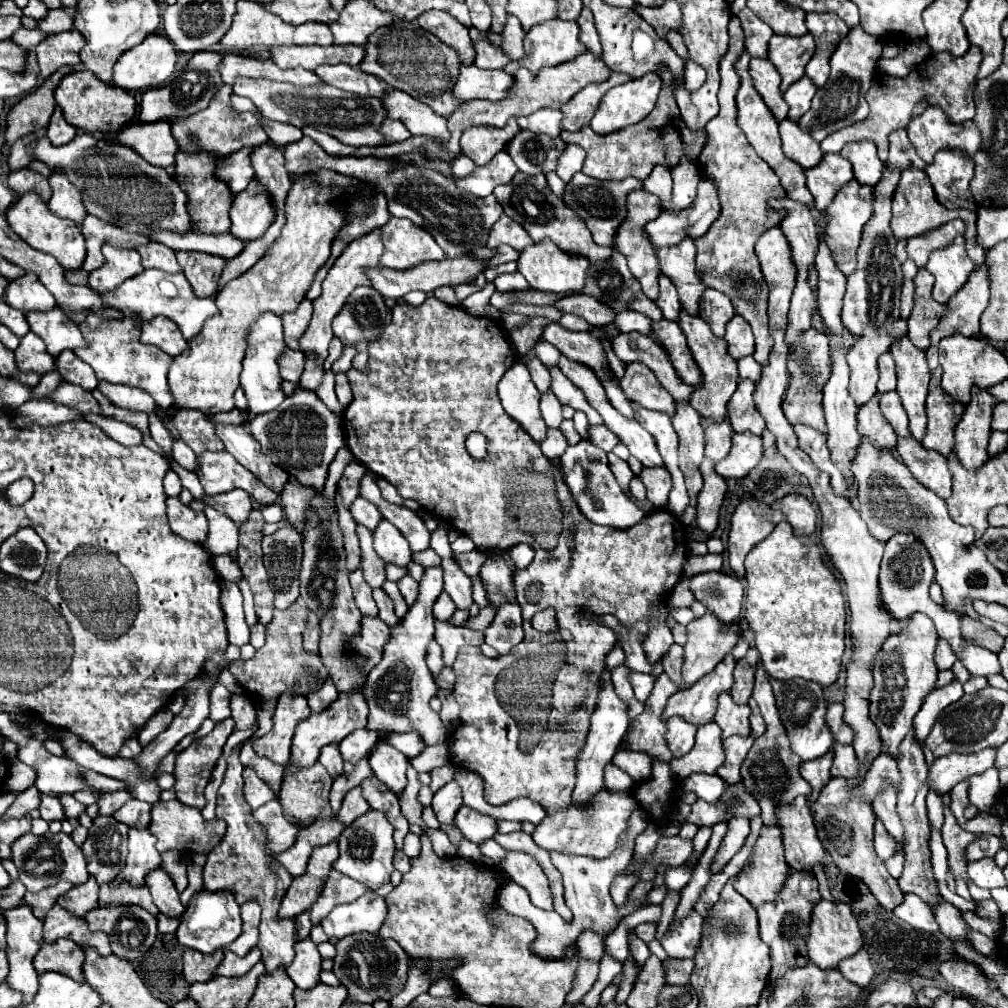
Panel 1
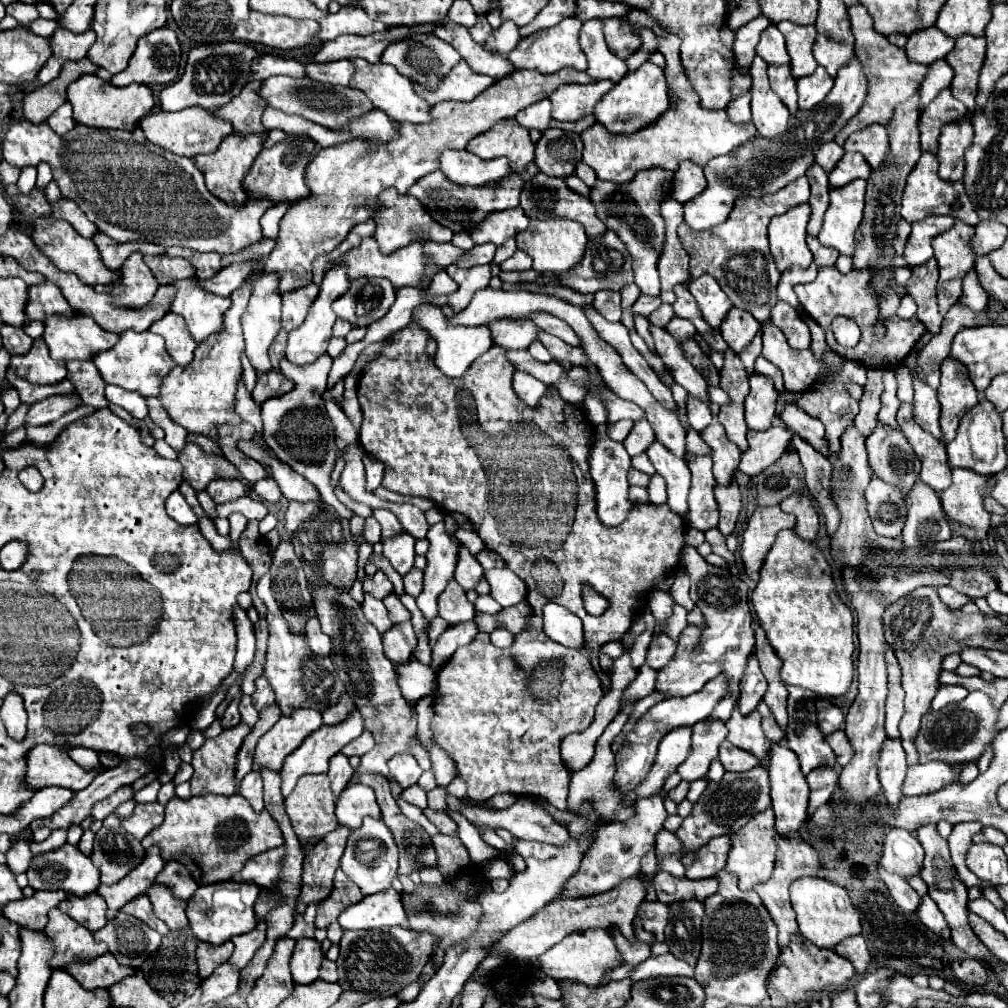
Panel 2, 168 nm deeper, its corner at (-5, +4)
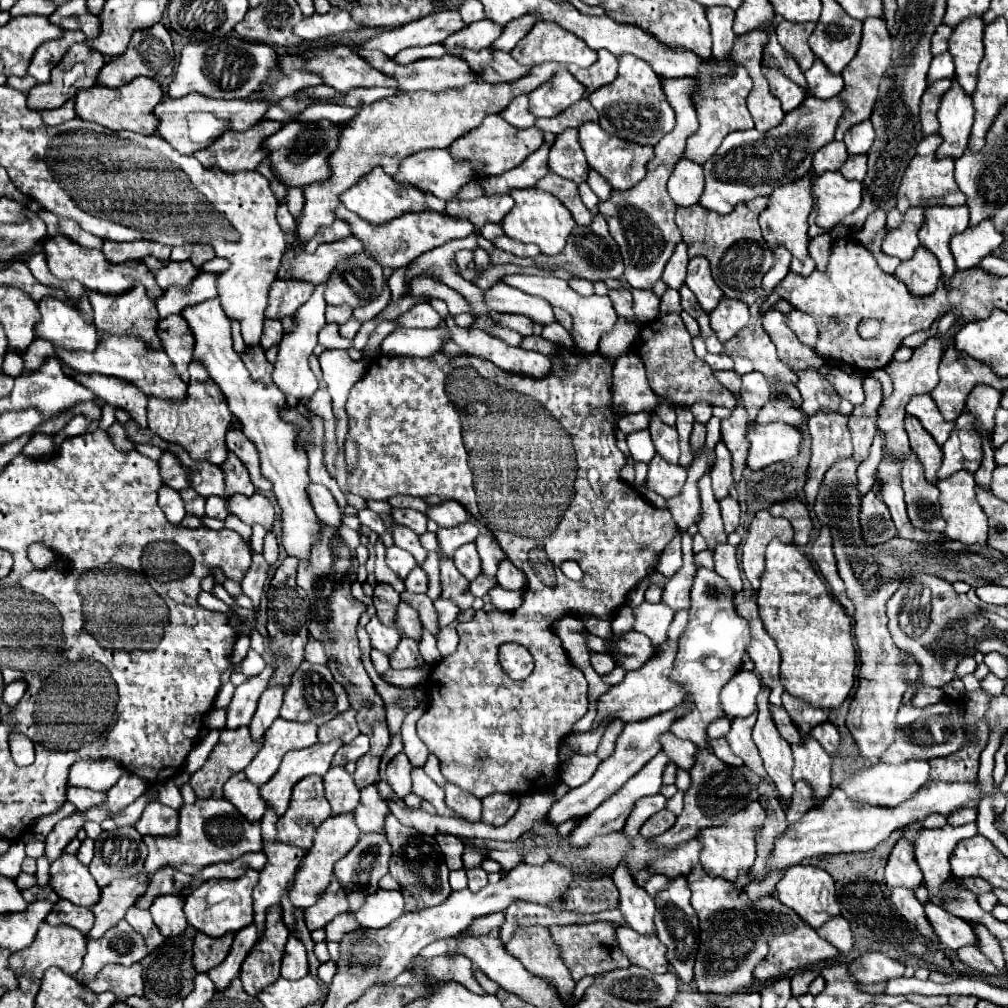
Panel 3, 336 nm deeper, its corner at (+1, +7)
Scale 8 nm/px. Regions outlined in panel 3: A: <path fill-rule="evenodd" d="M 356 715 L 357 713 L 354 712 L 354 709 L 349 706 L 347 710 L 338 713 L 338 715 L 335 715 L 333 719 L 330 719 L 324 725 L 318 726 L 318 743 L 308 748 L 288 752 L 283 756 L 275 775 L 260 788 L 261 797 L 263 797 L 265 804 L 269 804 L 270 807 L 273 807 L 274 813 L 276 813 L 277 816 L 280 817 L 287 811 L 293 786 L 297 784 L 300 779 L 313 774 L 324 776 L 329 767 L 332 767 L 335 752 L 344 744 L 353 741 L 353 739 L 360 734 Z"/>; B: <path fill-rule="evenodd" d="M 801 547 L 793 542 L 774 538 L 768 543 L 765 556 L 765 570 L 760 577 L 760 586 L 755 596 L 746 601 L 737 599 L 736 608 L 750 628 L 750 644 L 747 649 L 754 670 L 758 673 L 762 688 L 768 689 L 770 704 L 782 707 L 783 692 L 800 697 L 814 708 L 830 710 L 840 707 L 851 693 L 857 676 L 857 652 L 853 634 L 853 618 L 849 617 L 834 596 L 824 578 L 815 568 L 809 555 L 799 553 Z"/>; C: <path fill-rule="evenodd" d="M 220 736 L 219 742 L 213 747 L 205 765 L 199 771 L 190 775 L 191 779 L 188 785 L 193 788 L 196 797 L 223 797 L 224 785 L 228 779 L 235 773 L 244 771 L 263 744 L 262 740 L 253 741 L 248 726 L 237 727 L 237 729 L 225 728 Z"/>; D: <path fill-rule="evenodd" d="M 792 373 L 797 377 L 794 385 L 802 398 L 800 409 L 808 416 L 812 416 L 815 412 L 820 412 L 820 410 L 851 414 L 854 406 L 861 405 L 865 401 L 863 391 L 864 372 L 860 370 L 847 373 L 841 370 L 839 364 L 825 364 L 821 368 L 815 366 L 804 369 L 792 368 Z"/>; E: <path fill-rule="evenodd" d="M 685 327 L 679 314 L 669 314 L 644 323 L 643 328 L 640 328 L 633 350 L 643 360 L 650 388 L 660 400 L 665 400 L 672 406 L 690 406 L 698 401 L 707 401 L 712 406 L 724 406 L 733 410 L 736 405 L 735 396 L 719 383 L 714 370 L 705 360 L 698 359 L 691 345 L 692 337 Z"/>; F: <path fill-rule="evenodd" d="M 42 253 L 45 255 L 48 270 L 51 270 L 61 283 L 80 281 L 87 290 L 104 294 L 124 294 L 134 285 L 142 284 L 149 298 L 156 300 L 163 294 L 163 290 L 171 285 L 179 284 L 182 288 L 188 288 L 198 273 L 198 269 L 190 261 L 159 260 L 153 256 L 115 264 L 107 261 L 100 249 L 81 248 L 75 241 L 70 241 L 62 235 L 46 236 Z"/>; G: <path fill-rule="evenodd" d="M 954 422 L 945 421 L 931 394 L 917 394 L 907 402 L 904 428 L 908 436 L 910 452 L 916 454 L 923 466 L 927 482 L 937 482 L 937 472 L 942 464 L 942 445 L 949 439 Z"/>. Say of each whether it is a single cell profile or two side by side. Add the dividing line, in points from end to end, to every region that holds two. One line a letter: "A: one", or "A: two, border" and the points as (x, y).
A: two, border (318, 742), (329, 742), (334, 738), (338, 738), (343, 744)
B: two, border (754, 596), (758, 616), (763, 628), (772, 638), (779, 651), (778, 676), (786, 691)
C: one
D: two, border (819, 368), (833, 385), (836, 392), (854, 405)
E: one
F: two, border (142, 260), (154, 277), (156, 284), (162, 290)
G: two, border (906, 415), (911, 414), (914, 416), (941, 446)

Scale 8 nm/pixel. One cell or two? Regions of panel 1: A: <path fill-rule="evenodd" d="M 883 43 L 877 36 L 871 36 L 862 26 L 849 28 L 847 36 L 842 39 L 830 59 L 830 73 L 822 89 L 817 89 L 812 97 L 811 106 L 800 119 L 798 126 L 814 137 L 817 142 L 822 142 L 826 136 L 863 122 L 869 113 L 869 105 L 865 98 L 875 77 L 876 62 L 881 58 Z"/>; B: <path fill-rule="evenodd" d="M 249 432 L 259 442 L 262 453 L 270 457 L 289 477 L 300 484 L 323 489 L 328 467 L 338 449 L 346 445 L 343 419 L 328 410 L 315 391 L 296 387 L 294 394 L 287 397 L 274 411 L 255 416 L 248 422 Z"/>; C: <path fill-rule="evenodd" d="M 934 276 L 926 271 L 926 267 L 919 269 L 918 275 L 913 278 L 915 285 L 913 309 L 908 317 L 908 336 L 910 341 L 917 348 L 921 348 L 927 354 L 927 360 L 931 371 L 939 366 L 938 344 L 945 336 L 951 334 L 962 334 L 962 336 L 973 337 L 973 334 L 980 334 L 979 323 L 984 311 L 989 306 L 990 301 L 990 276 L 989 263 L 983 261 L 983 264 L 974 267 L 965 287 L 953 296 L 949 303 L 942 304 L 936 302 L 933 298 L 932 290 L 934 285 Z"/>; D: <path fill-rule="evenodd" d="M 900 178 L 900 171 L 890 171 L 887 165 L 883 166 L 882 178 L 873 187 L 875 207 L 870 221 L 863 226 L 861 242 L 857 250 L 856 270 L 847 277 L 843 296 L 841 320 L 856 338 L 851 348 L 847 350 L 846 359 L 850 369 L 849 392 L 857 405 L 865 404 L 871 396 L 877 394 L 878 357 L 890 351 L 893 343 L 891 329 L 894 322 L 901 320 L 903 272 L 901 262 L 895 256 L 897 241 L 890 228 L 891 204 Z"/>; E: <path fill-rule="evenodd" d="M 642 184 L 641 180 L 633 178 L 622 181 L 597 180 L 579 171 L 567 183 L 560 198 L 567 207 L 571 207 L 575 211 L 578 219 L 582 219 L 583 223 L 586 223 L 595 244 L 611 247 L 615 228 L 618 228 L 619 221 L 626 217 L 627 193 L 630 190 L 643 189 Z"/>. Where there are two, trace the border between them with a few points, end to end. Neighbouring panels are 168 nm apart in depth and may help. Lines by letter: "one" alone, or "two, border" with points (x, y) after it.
A: one
B: one
C: two, border (947, 304), (945, 312), (930, 333), (930, 343), (925, 351)
D: one
E: one

